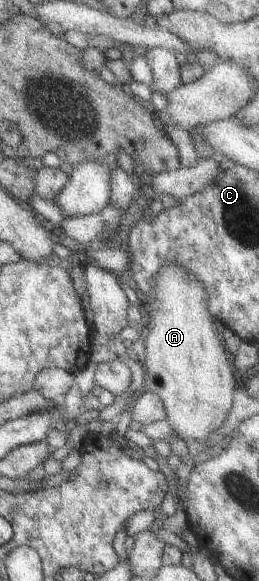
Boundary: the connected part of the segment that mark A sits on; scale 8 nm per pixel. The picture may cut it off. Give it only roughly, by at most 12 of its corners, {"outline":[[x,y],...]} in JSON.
{"outline":[[167,264],[144,303],[145,389],[203,441],[240,380],[201,282]]}

